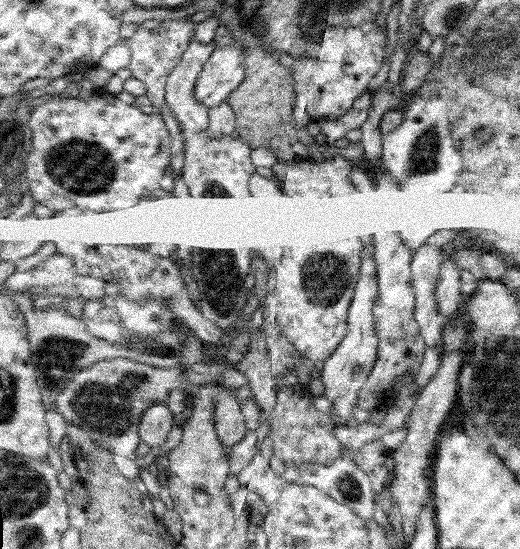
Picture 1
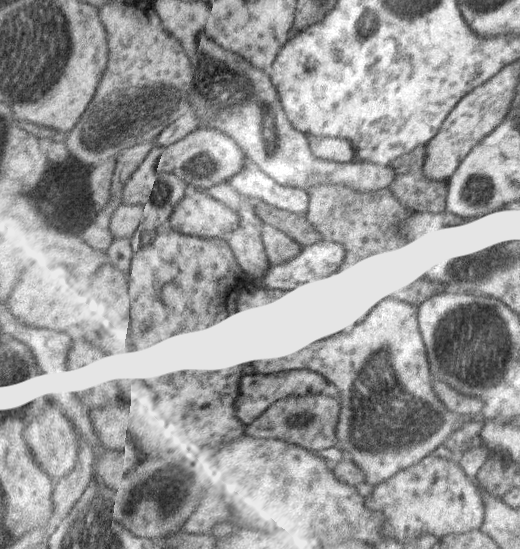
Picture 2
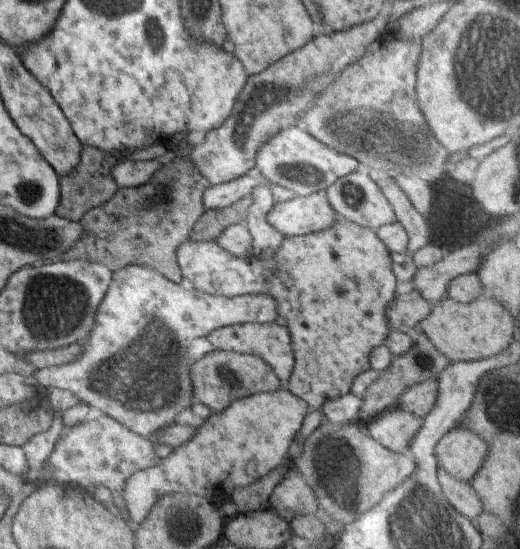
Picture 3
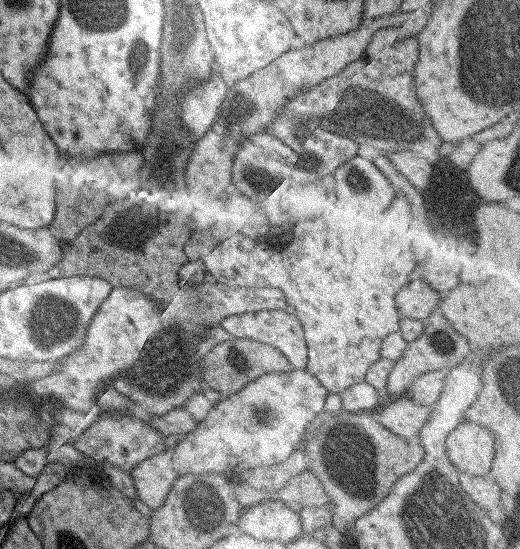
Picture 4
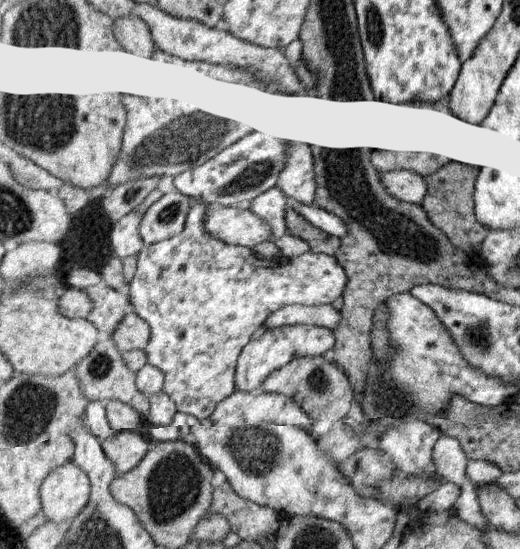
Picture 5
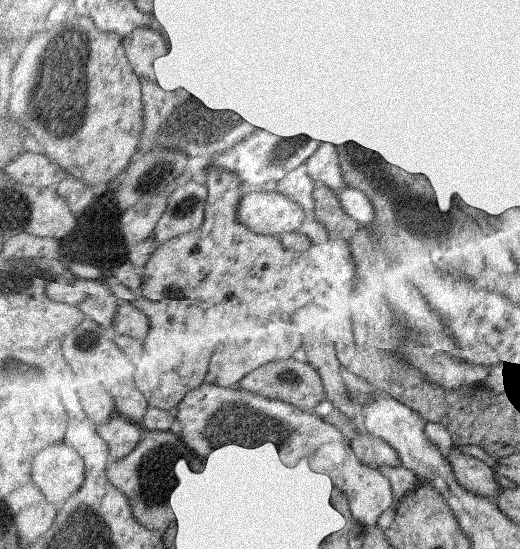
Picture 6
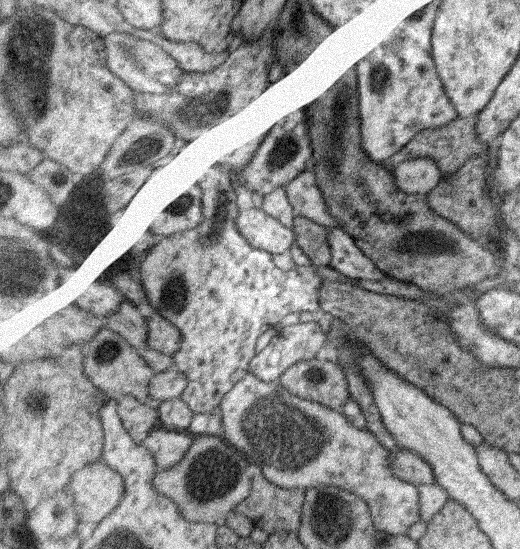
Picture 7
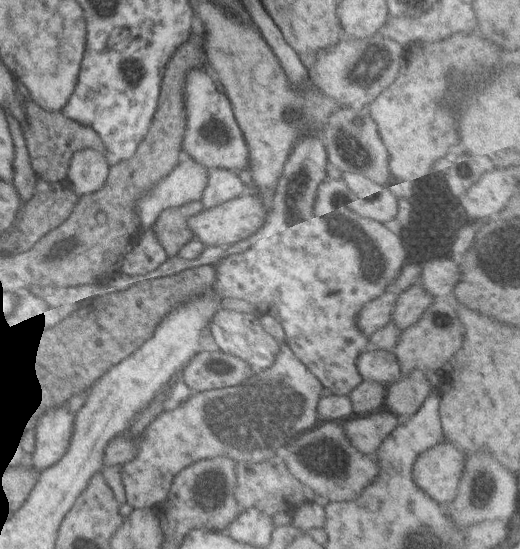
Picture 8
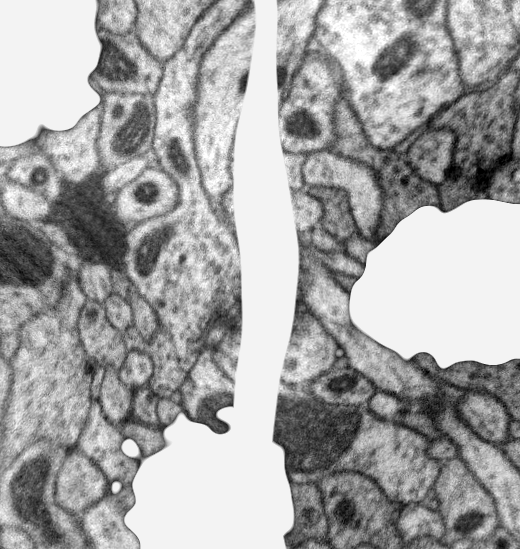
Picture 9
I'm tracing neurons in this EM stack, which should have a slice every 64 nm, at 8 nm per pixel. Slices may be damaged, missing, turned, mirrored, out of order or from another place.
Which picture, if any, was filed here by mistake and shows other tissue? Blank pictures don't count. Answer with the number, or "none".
1

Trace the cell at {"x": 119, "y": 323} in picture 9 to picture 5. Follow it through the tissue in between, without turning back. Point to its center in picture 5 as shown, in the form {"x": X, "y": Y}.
{"x": 108, "y": 308}

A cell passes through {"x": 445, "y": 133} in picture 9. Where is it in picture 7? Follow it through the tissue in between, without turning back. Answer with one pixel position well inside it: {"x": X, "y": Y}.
{"x": 416, "y": 176}

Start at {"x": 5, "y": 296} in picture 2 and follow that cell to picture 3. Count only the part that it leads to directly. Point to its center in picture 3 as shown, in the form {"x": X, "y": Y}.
{"x": 502, "y": 274}

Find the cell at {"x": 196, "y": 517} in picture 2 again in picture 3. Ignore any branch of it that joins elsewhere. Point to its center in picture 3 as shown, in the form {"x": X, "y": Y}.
{"x": 292, "y": 493}

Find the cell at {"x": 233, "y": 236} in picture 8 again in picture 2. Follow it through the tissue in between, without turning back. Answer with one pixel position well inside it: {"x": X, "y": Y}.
{"x": 200, "y": 215}

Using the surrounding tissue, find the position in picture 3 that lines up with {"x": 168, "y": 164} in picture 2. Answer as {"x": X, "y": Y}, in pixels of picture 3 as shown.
{"x": 346, "y": 168}

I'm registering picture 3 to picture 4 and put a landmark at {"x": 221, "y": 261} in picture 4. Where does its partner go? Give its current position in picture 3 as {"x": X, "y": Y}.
{"x": 203, "y": 273}

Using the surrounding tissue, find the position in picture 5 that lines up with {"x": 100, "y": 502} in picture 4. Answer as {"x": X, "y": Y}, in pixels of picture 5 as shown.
{"x": 424, "y": 543}

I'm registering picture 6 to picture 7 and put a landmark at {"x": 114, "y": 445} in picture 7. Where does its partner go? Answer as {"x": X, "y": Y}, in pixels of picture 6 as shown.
{"x": 80, "y": 432}

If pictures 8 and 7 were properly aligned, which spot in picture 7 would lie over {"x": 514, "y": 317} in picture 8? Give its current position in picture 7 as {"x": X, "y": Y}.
{"x": 33, "y": 342}

